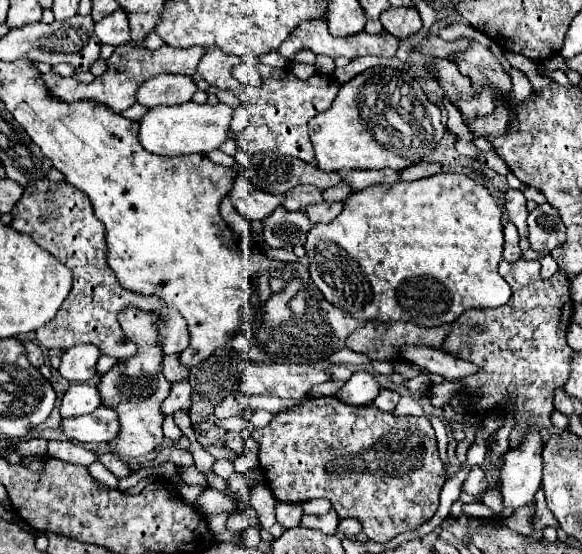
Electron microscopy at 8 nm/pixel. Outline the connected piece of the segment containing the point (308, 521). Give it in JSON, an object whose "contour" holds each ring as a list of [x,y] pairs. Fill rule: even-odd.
{"contour":[[[334,508],[326,516],[308,516],[308,514],[304,514],[300,526],[304,526],[304,528],[318,528],[324,534],[336,534],[336,530],[338,530],[338,514],[336,514]]]}

